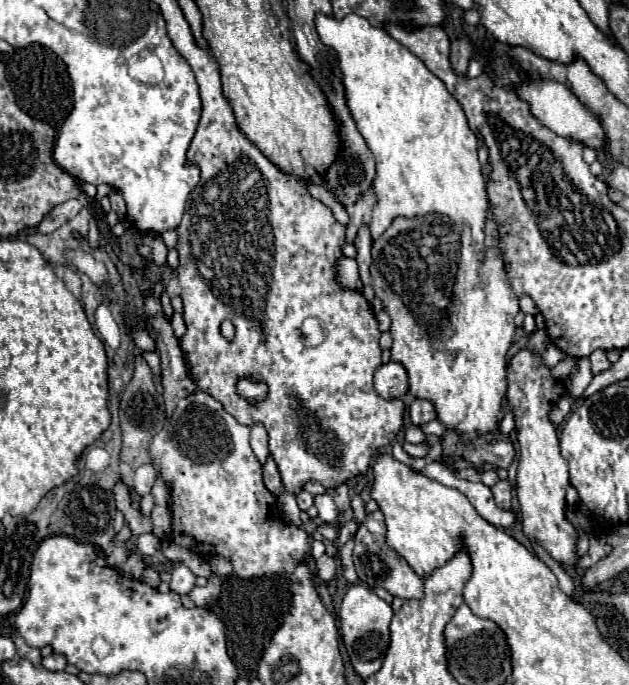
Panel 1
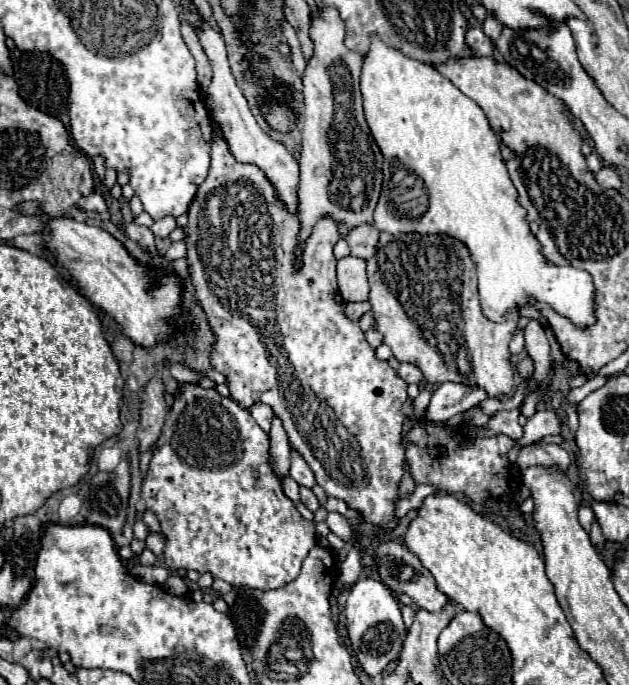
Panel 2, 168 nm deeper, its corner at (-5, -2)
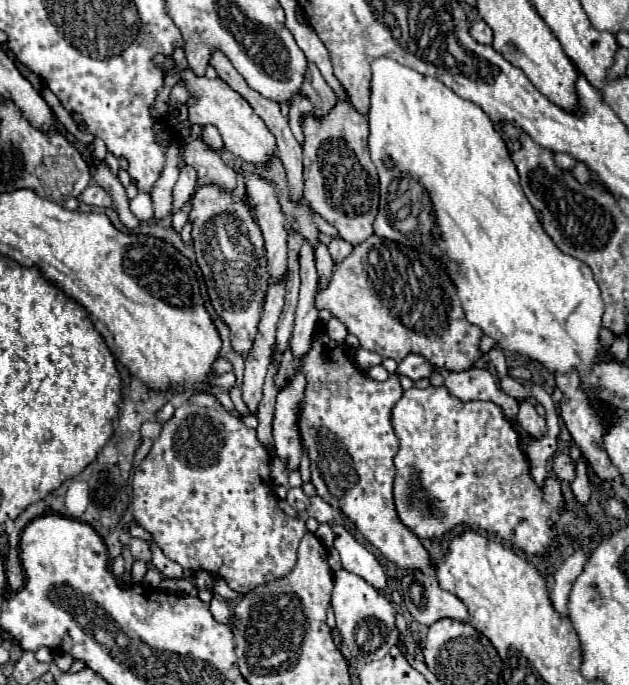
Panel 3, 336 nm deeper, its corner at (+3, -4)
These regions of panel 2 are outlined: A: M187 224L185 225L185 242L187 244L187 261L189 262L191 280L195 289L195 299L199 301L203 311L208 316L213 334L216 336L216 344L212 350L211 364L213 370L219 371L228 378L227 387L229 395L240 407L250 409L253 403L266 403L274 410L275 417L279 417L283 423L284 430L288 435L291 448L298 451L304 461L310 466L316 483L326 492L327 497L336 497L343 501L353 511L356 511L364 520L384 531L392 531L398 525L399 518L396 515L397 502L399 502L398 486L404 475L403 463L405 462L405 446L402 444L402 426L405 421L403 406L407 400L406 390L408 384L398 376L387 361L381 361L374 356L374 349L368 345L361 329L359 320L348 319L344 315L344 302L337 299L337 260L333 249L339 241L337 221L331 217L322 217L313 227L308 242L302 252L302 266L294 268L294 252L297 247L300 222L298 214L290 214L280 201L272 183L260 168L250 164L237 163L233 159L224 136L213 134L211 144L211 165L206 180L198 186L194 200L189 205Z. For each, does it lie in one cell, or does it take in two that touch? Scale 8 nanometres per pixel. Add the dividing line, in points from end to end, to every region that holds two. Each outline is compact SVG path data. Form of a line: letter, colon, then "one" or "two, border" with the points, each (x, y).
A: one

